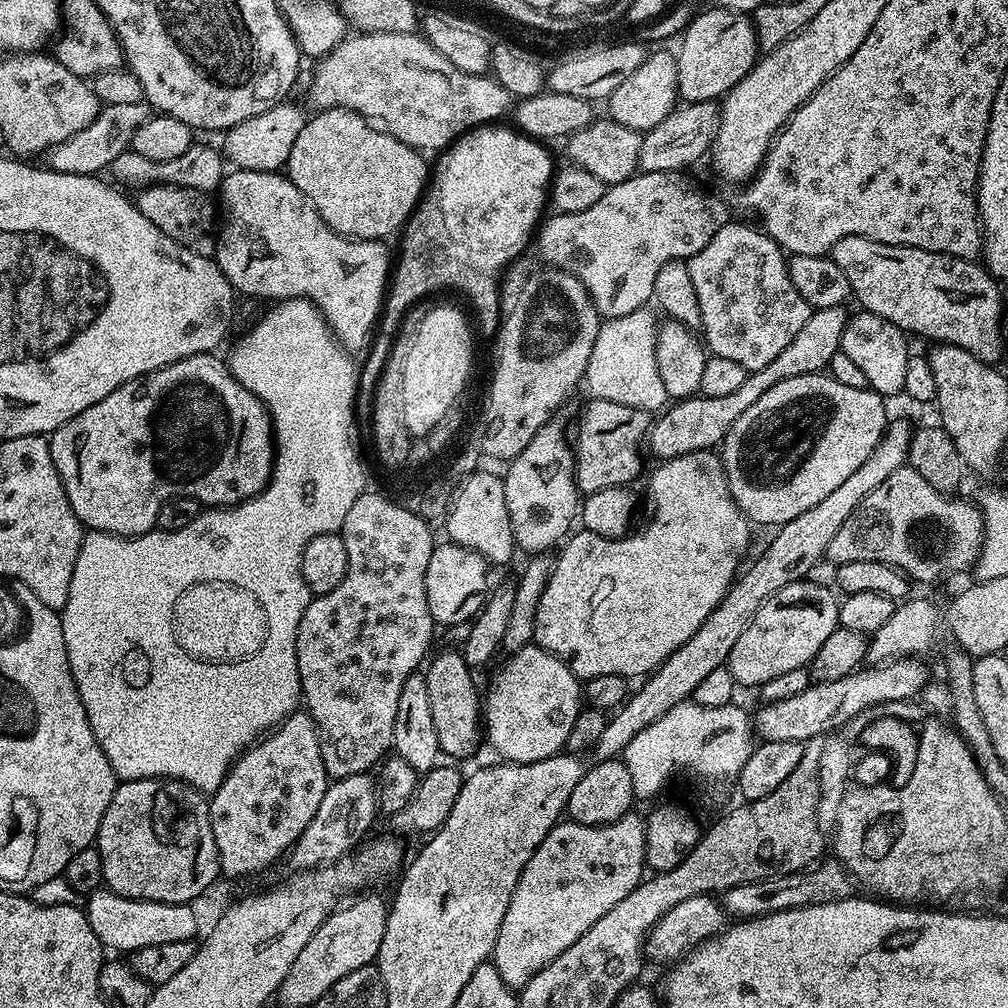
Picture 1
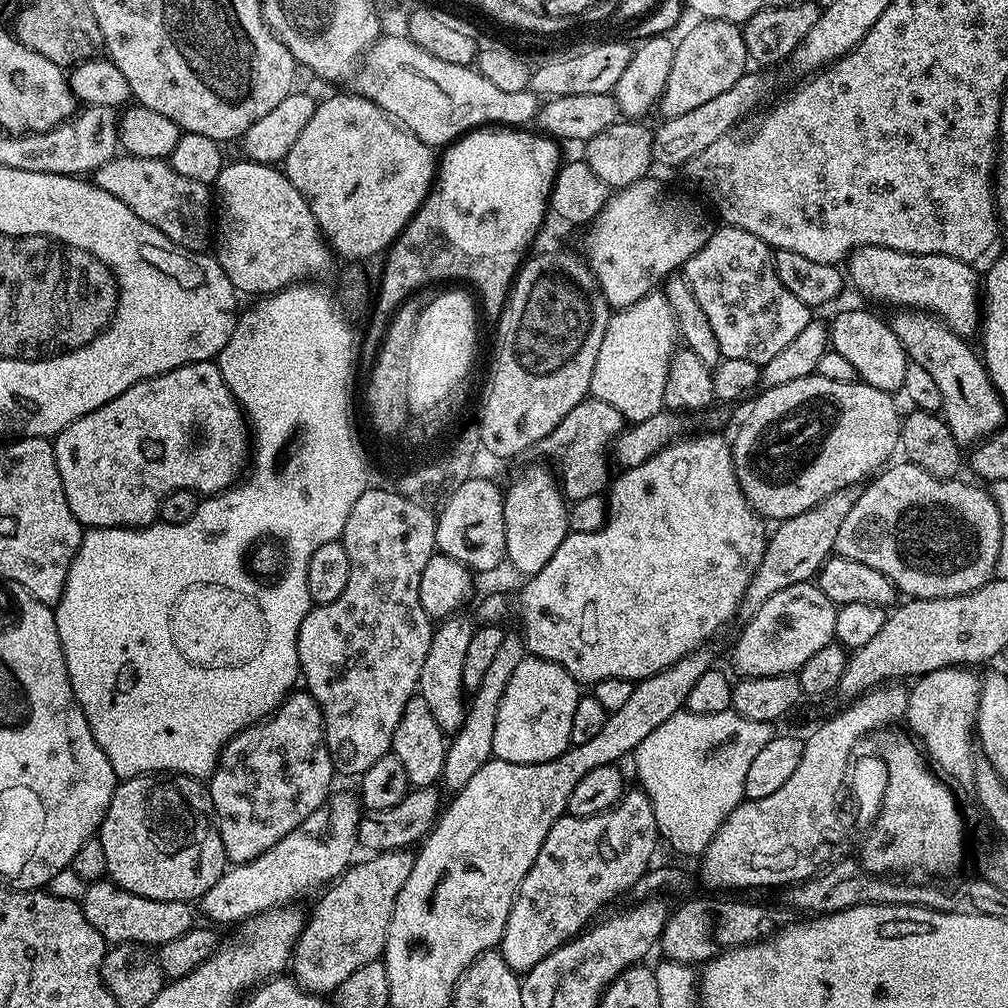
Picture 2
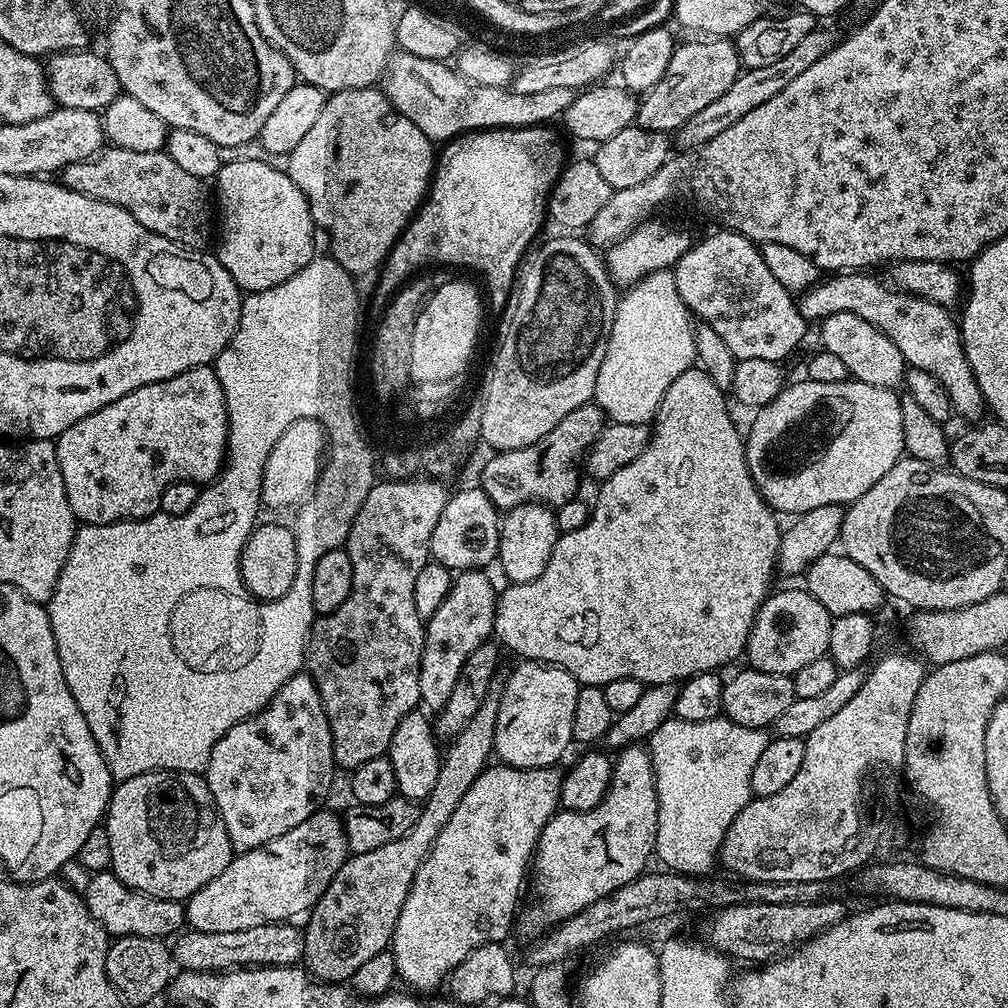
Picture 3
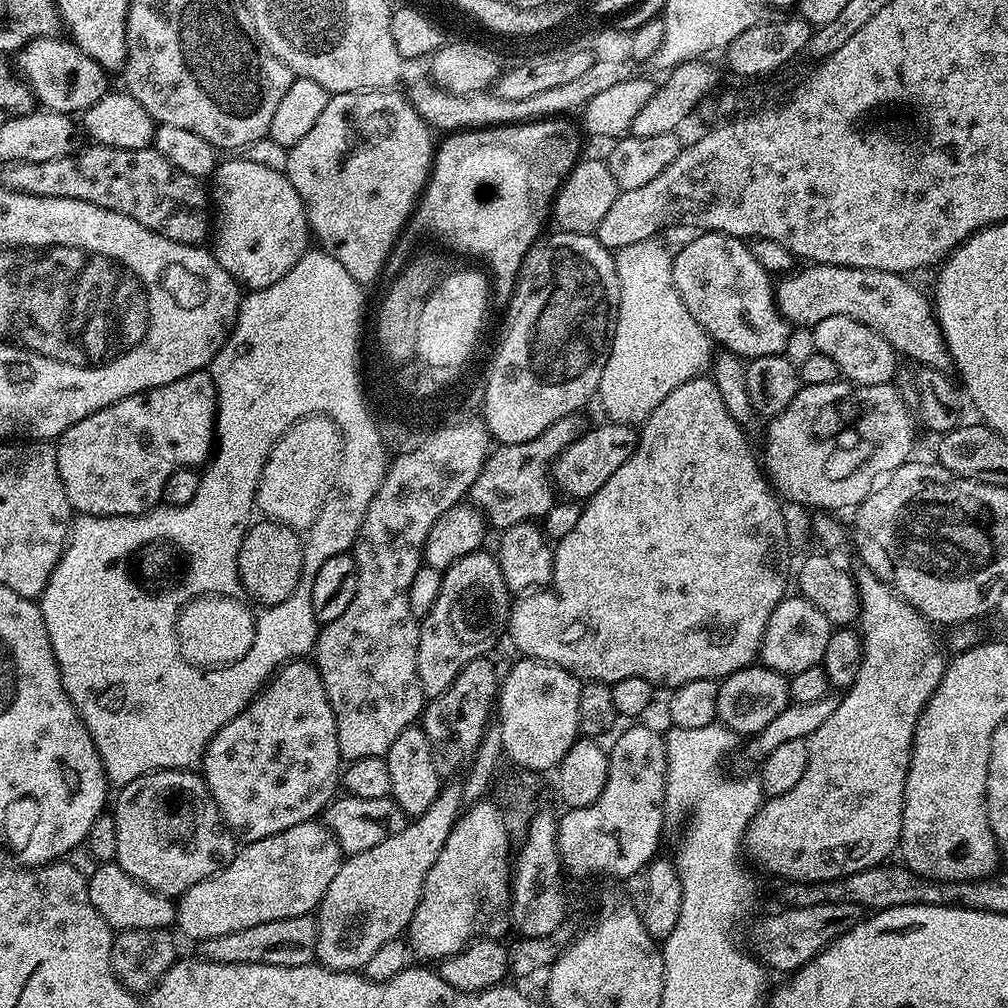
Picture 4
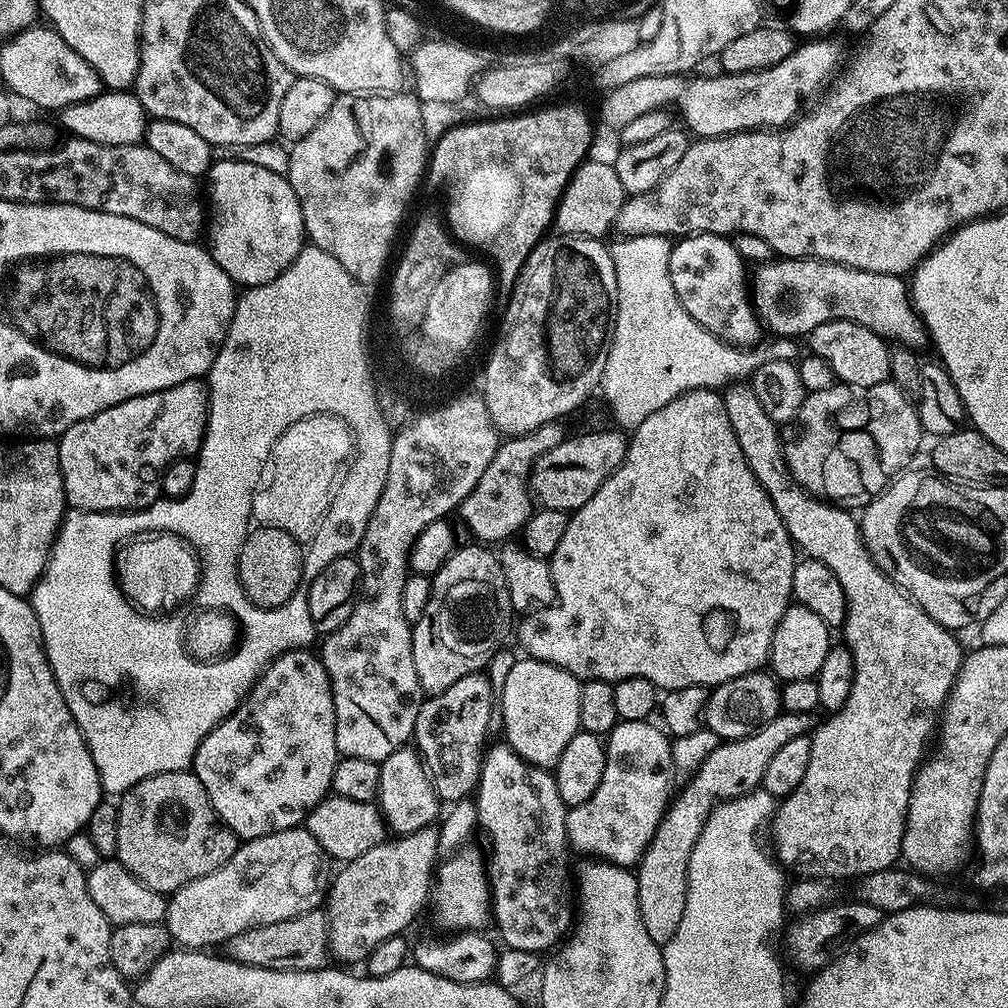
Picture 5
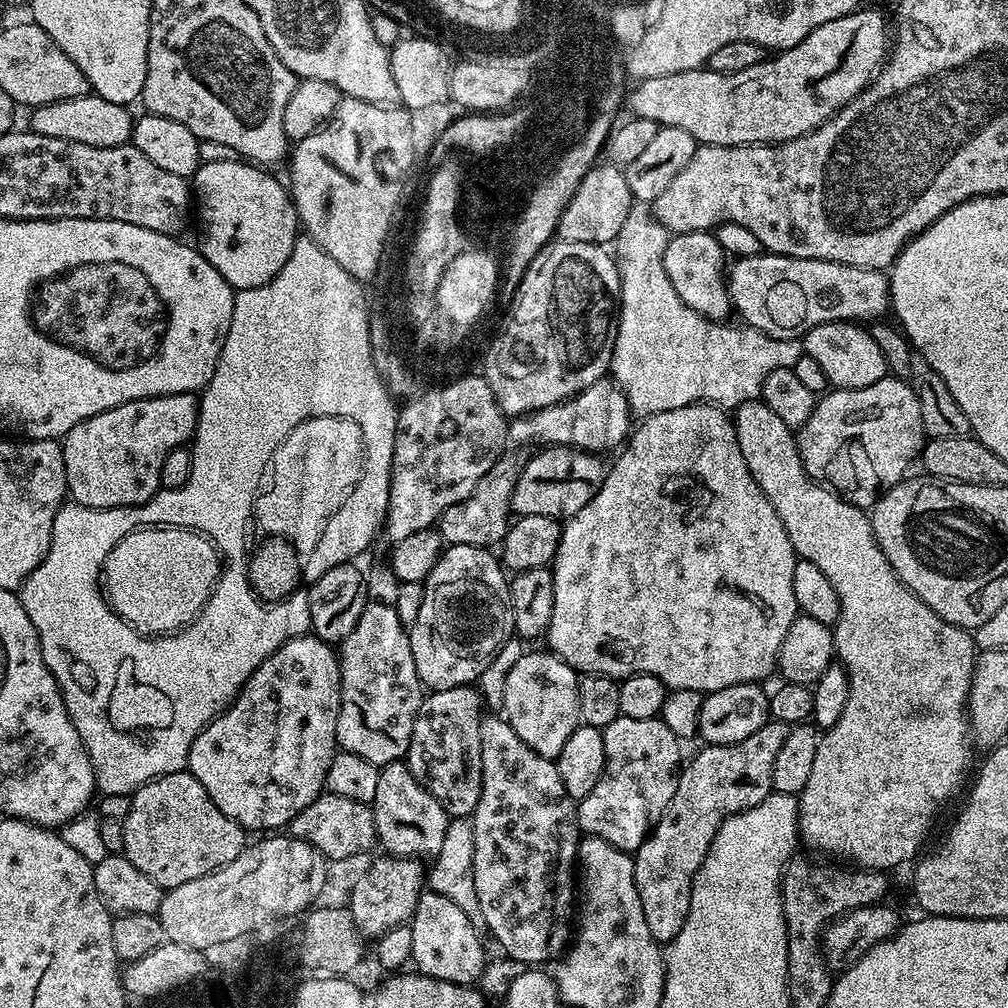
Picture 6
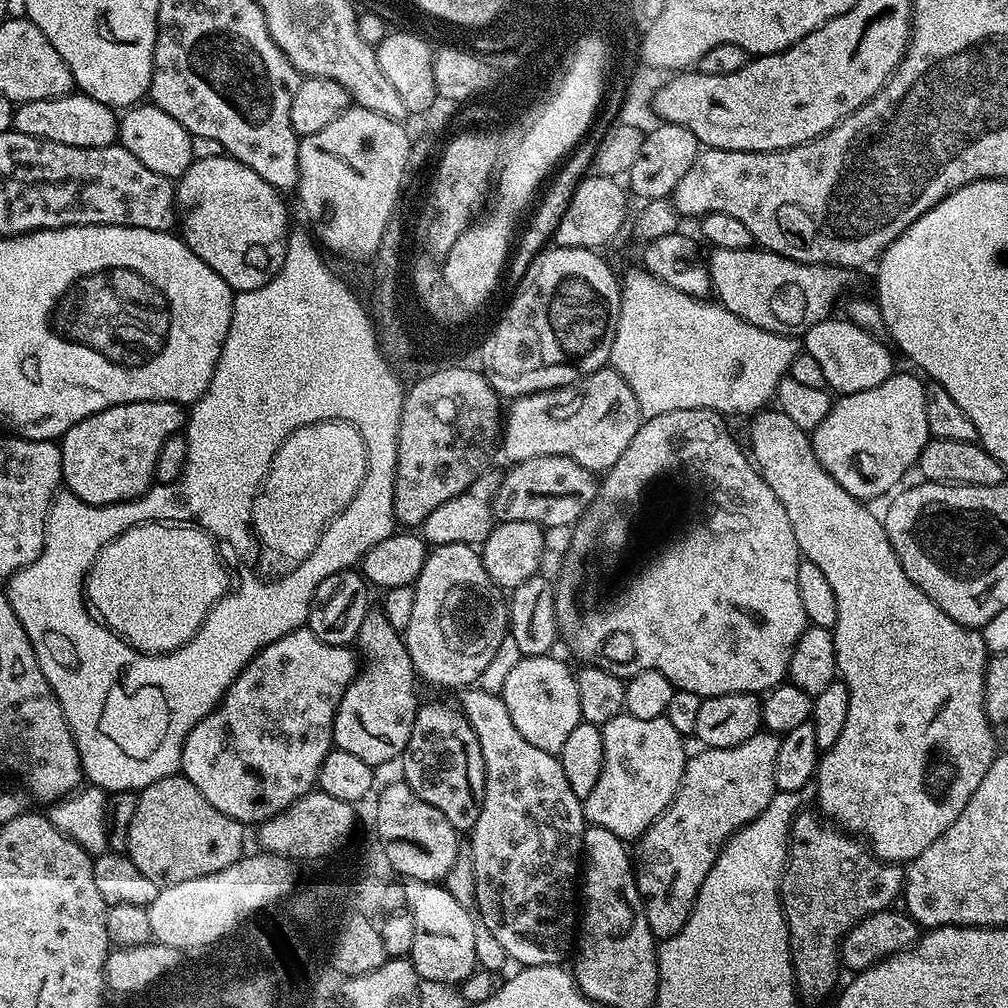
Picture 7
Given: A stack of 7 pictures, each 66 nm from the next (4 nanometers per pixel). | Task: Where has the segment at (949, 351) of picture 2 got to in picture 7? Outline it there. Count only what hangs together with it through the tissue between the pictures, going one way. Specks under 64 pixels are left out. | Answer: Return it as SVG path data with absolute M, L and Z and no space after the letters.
M753 246L746 250L709 251L706 267L715 299L726 310L767 332L803 337L818 322L833 315L832 307L841 303L844 288L852 284L853 273L835 264L801 264L776 252Z

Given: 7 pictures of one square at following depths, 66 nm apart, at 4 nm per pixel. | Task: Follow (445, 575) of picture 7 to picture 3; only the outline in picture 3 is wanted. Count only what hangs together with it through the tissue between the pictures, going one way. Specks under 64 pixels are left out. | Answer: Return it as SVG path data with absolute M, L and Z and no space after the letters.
M484 570L461 571L453 579L452 588L442 606L438 606L438 610L427 617L418 674L418 690L425 709L439 710L446 706L450 690L454 690L454 682L458 682L458 673L462 671L466 658L470 658L478 646L489 643L493 635L498 588L492 585L488 574Z

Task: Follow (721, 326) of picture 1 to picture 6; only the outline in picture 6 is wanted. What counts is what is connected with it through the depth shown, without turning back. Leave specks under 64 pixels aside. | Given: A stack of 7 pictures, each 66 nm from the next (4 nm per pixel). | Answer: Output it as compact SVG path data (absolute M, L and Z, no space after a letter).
M711 231L681 232L673 235L666 246L664 265L670 278L670 286L678 290L678 298L682 298L682 302L686 302L690 310L702 314L708 320L721 322L727 321L733 315L726 279L726 253L722 246L718 246Z

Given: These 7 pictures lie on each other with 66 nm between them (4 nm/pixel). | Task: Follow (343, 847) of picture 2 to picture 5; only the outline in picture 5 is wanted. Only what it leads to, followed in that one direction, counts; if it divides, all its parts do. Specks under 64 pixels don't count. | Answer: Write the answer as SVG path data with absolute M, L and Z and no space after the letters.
M304 826L243 841L221 868L202 878L194 878L194 882L182 886L167 897L168 935L185 949L208 950L213 947L211 944L227 945L229 940L251 928L266 926L270 922L286 922L286 918L294 918L303 912L315 912L325 903L330 887L327 863L329 861L323 846Z

